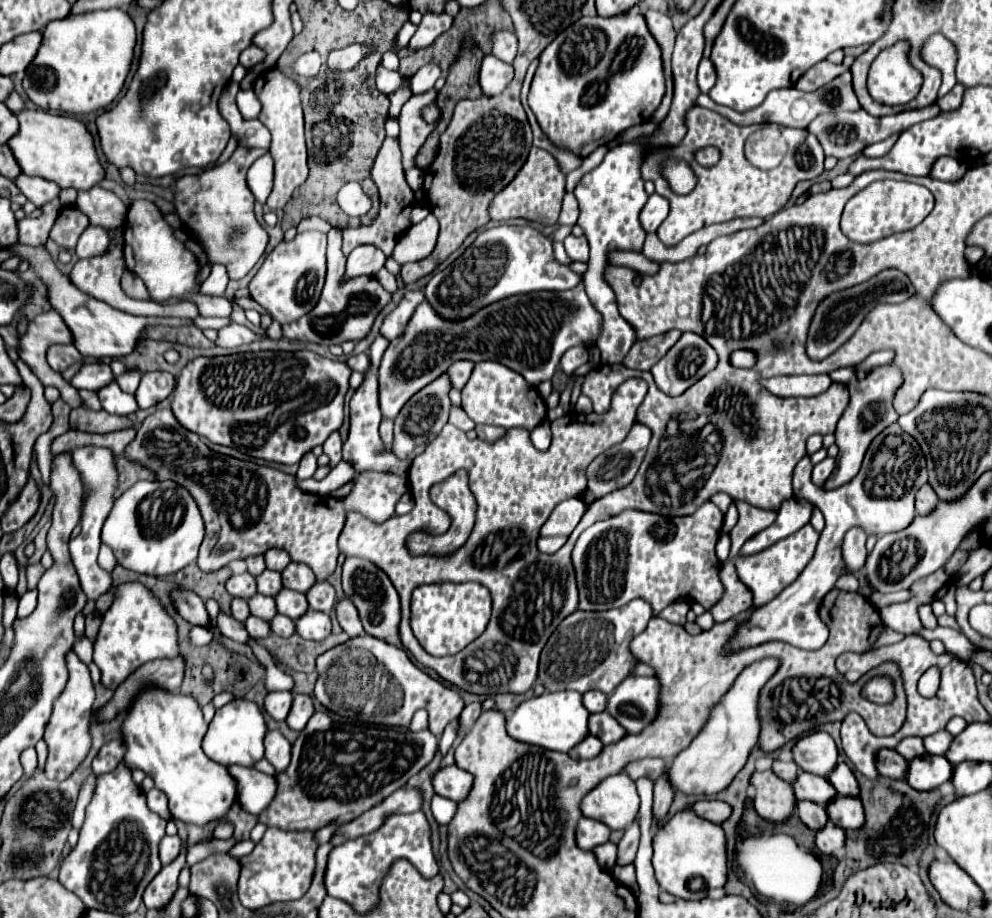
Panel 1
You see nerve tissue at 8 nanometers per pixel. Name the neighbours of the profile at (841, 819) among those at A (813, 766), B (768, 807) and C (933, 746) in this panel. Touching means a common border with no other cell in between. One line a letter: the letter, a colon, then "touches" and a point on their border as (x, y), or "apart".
A: apart
B: apart
C: apart

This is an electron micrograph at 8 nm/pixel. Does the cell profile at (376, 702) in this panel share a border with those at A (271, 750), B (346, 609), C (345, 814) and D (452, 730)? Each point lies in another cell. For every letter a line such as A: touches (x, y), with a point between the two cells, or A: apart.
A: apart
B: touches (357, 636)
C: touches (369, 722)
D: touches (447, 725)

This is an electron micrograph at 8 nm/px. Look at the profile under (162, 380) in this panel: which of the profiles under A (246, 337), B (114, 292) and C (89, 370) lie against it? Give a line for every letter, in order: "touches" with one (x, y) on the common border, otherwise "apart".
A: apart
B: apart
C: apart

